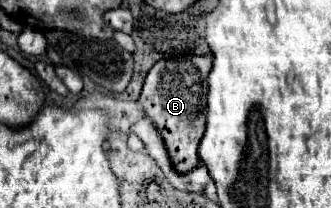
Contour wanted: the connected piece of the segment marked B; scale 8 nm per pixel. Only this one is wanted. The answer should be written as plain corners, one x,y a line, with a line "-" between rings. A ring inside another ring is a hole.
190,56
190,58
178,58
178,60
160,60
152,66
152,70
146,76
142,94
140,94
140,106
144,108
146,116
158,126
162,140
166,142
166,150
170,154
170,162
174,170
180,174
186,174
194,170
194,166
200,162
198,158
198,144
206,132
206,84
204,78
208,78
212,66
212,56

